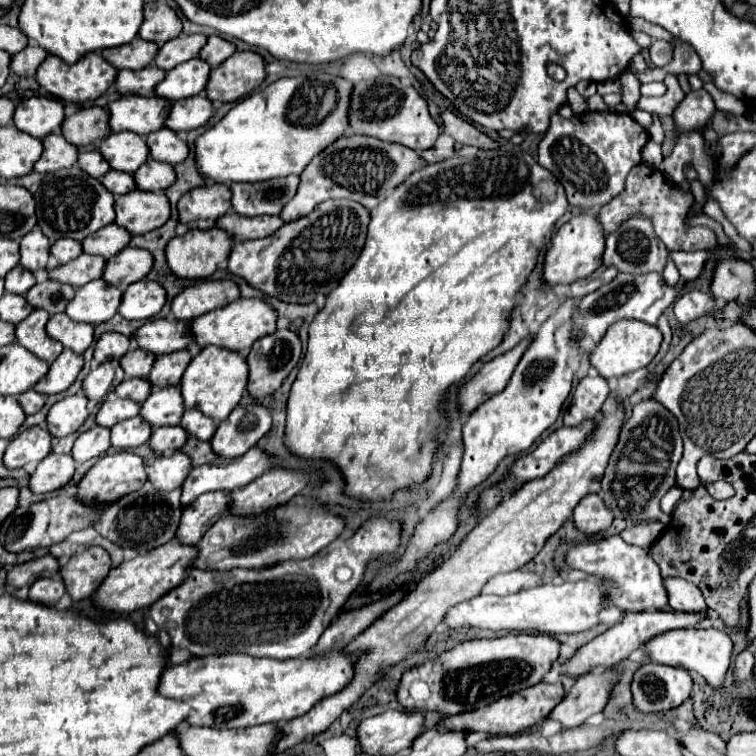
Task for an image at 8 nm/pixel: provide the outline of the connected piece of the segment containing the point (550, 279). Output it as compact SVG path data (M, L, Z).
M576 215L568 223L564 223L558 233L554 235L550 249L544 257L544 285L548 289L560 287L560 285L572 285L574 281L588 277L602 265L602 253L604 253L604 233L602 225L598 223L596 215Z

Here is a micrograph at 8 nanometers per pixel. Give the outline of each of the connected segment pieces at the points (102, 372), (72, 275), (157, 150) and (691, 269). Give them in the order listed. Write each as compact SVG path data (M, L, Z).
M118 359L100 363L84 379L86 397L92 399L92 401L102 401L108 395L108 391L112 391L122 379L124 379L124 373L122 373L122 367L120 367Z
M82 253L80 257L68 261L66 265L48 271L48 277L56 279L56 281L62 281L62 283L68 283L72 287L82 287L88 281L100 279L104 265L106 265L106 259Z
M158 129L158 131L150 133L146 143L150 147L152 159L166 161L170 165L182 163L188 157L188 153L190 153L188 143L182 141L172 129Z
M678 251L678 253L672 253L672 259L684 281L696 281L704 271L708 253L706 251L694 251L694 253Z

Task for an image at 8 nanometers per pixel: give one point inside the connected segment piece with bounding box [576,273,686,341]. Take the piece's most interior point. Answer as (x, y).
(652, 295)

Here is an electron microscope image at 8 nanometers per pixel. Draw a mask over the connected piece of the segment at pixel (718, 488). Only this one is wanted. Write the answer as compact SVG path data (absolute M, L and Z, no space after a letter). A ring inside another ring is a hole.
M710 483L706 485L706 489L714 499L730 499L734 495L734 489L730 483Z

